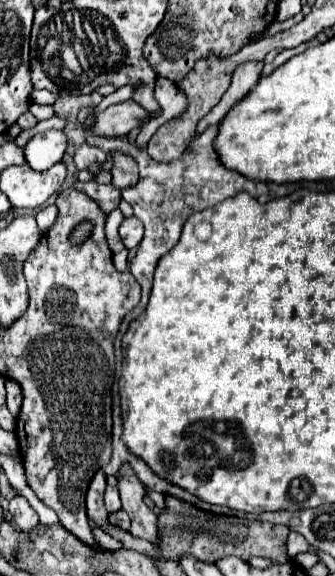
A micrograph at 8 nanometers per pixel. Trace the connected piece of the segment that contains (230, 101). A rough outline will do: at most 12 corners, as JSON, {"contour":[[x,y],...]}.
{"contour":[[264,62],[235,69],[231,87],[201,119],[199,135],[221,121],[259,81]]}

